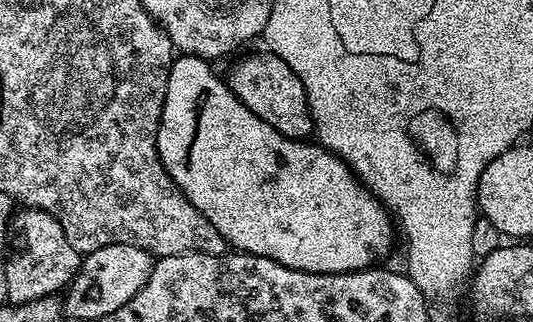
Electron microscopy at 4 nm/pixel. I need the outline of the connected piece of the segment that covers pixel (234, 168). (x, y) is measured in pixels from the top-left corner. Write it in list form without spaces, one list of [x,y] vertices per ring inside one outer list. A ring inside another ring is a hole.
[[[179,54],[170,67],[168,77],[168,89],[166,90],[166,100],[162,106],[162,120],[158,122],[158,152],[162,158],[164,169],[176,181],[176,185],[186,194],[188,201],[220,229],[220,233],[225,237],[227,244],[235,252],[248,255],[259,255],[268,257],[288,269],[296,269],[304,273],[320,273],[321,275],[343,275],[349,271],[364,271],[375,266],[379,262],[381,255],[386,255],[390,251],[390,227],[392,231],[392,216],[382,205],[382,201],[377,199],[372,192],[366,190],[365,186],[356,178],[350,166],[340,158],[333,155],[326,147],[314,141],[303,141],[301,139],[290,139],[286,135],[281,135],[272,125],[265,123],[252,109],[248,109],[240,100],[230,92],[229,86],[222,83],[214,76],[214,71],[207,60],[195,55]]]

